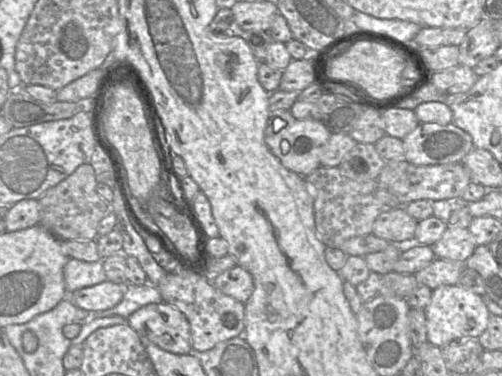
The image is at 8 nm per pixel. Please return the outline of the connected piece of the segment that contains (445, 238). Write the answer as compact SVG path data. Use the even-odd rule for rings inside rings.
M448 227L432 245L436 258L465 262L477 245L468 228Z

